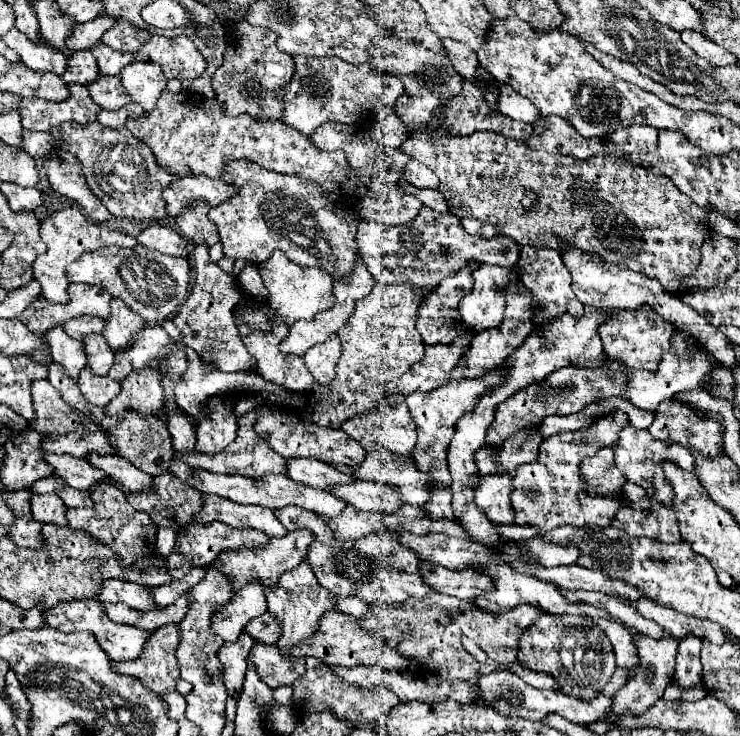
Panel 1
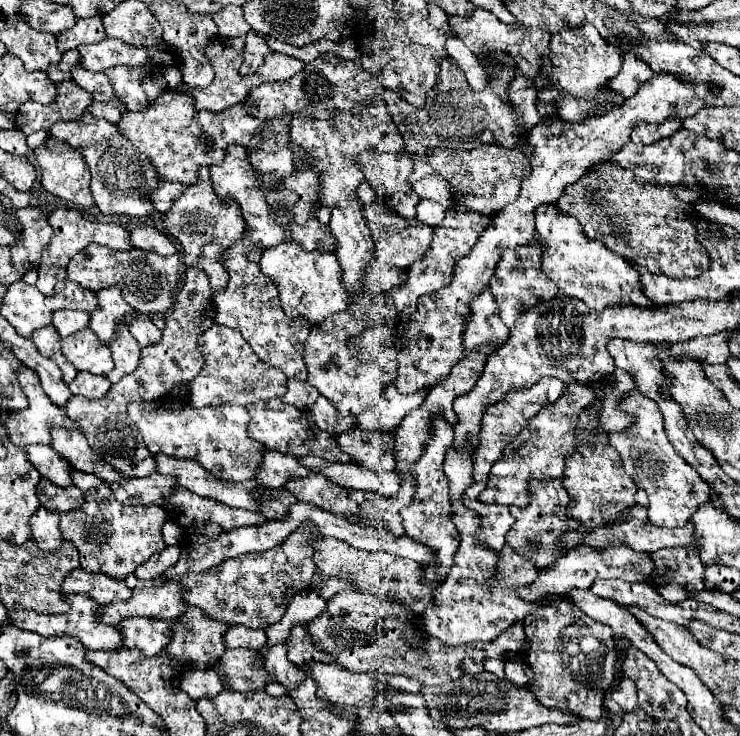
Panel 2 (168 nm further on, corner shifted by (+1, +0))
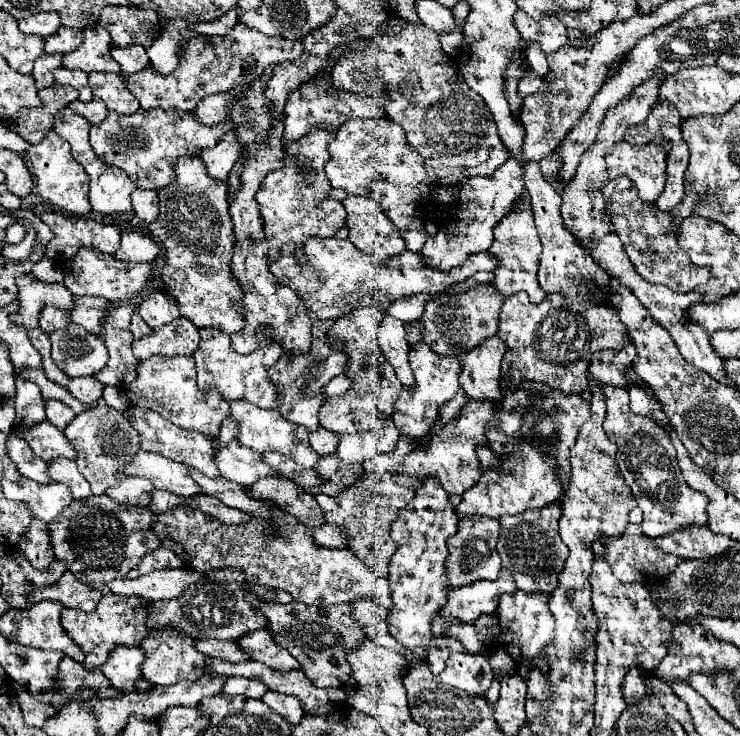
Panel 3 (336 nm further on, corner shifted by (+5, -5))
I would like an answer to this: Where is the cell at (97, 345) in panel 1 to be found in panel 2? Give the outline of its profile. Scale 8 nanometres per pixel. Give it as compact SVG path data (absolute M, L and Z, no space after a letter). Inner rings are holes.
M89 328L75 332L69 338L61 338L61 352L77 368L91 374L107 374L113 370L111 350Z

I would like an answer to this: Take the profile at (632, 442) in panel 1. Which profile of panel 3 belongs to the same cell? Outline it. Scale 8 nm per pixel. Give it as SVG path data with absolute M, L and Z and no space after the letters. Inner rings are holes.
M605 387L605 395L607 415L603 421L603 429L609 441L617 445L619 471L625 477L627 485L631 487L631 493L635 495L639 507L643 509L641 523L643 533L655 539L691 523L705 525L707 523L705 507L709 499L705 497L705 493L699 493L685 483L669 435L653 419L631 411L629 393L625 387Z

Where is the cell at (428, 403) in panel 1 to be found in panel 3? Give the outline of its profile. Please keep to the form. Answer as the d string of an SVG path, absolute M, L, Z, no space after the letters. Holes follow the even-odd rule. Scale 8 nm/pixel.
M427 477L415 491L415 499L401 509L397 519L391 523L391 537L397 543L397 551L389 563L389 583L393 597L389 631L401 645L413 649L417 657L427 657L431 641L431 619L439 613L449 595L449 579L445 575L445 561L449 557L447 539L459 531L457 521L457 511L449 501L449 495L441 489L435 477Z

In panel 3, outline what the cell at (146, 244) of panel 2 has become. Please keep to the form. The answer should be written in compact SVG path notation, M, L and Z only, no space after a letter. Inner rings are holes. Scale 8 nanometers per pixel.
M125 233L121 237L121 247L115 251L115 257L121 261L155 261L159 255L159 245L143 233Z

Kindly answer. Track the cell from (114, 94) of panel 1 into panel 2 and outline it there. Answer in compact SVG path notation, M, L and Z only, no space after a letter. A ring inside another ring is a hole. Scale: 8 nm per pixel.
M73 66L71 68L71 78L81 88L89 90L93 100L97 100L97 102L109 102L109 100L115 98L111 82L103 72L89 72L89 70L81 68L81 66Z

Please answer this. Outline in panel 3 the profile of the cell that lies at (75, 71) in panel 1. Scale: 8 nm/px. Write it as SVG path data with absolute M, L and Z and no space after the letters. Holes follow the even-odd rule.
M41 55L37 61L35 61L35 71L33 71L33 77L35 77L35 85L37 89L45 89L45 87L51 87L55 83L53 79L53 69L61 67L61 61L63 61L63 55Z

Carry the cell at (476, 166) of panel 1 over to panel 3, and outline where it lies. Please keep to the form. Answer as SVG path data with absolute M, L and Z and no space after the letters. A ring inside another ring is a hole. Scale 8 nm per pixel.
M629 177L609 179L601 193L605 197L605 213L617 229L625 253L629 255L631 263L643 279L647 279L649 283L667 285L669 289L679 293L693 291L705 281L709 281L709 269L691 263L687 253L683 253L677 245L677 237L673 231L673 215L659 211L655 203L639 199L637 189L633 181L629 181Z

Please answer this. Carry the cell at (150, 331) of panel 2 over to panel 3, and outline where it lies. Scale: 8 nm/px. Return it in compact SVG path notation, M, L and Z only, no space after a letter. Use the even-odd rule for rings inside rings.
M133 313L133 317L131 317L131 333L133 333L133 339L141 339L141 337L151 335L153 329L137 313Z

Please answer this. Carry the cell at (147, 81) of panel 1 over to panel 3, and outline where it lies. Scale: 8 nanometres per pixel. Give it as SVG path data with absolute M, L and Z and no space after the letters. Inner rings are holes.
M89 73L89 87L93 89L93 95L103 99L109 111L131 115L139 109L139 101L133 97L133 93L127 89L127 77L121 73Z

